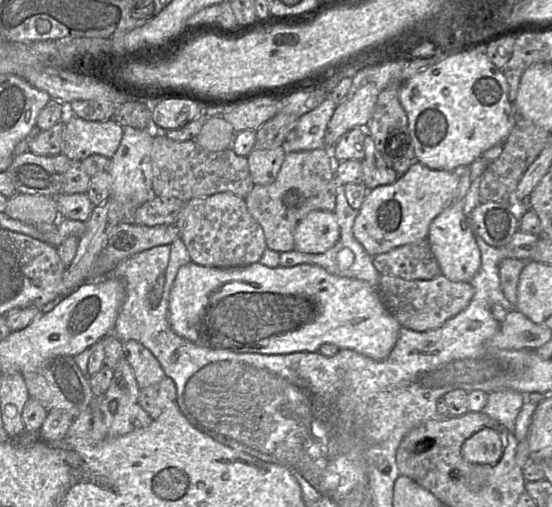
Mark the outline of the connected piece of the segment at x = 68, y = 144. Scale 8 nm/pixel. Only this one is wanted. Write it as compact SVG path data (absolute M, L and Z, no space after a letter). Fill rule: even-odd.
M73 115L63 132L61 154L76 162L93 154L111 159L120 145L123 131L113 118L87 121Z

